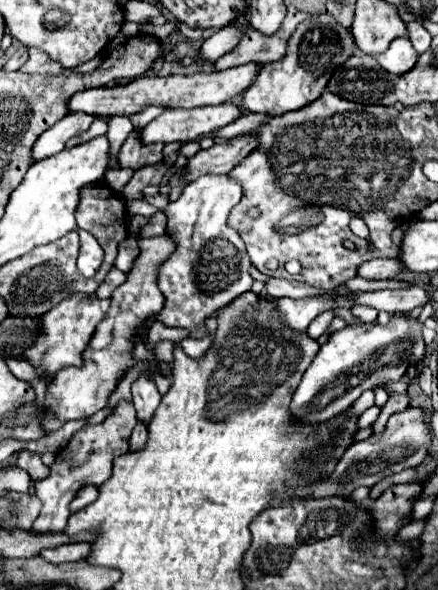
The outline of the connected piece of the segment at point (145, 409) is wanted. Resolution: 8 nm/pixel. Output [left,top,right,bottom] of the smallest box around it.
[131,363,161,425]

